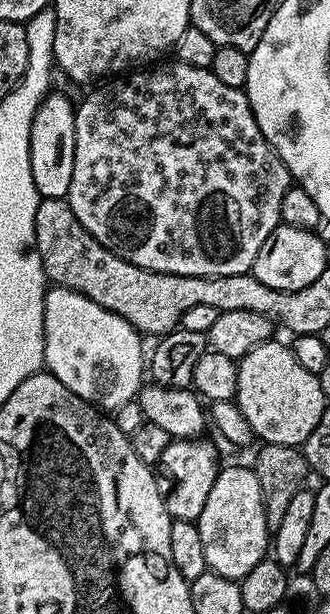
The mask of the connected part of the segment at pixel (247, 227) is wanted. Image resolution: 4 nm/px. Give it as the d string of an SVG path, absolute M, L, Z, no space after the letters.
M177 59L171 62L171 65L162 65L159 69L142 67L125 75L103 80L91 88L94 90L82 102L80 100L77 102L74 110L76 147L68 198L70 206L76 219L80 219L82 226L104 248L120 255L120 259L128 263L136 263L136 267L144 267L157 273L189 277L219 277L251 272L260 247L264 247L264 239L268 239L268 235L272 235L272 231L281 222L280 203L284 200L284 191L292 187L290 172L286 164L279 159L278 152L270 146L268 139L260 131L250 100L246 98L243 90L220 83L220 79L216 79L216 75L212 75L209 69L192 67Z

